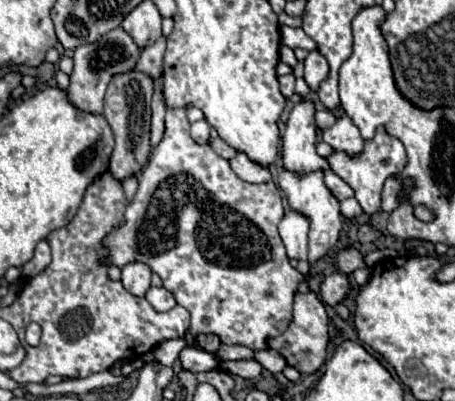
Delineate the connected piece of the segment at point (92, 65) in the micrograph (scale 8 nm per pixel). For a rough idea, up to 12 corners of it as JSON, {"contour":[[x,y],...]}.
{"contour":[[122,27],[74,49],[68,85],[78,109],[102,113],[112,77],[142,49]]}

